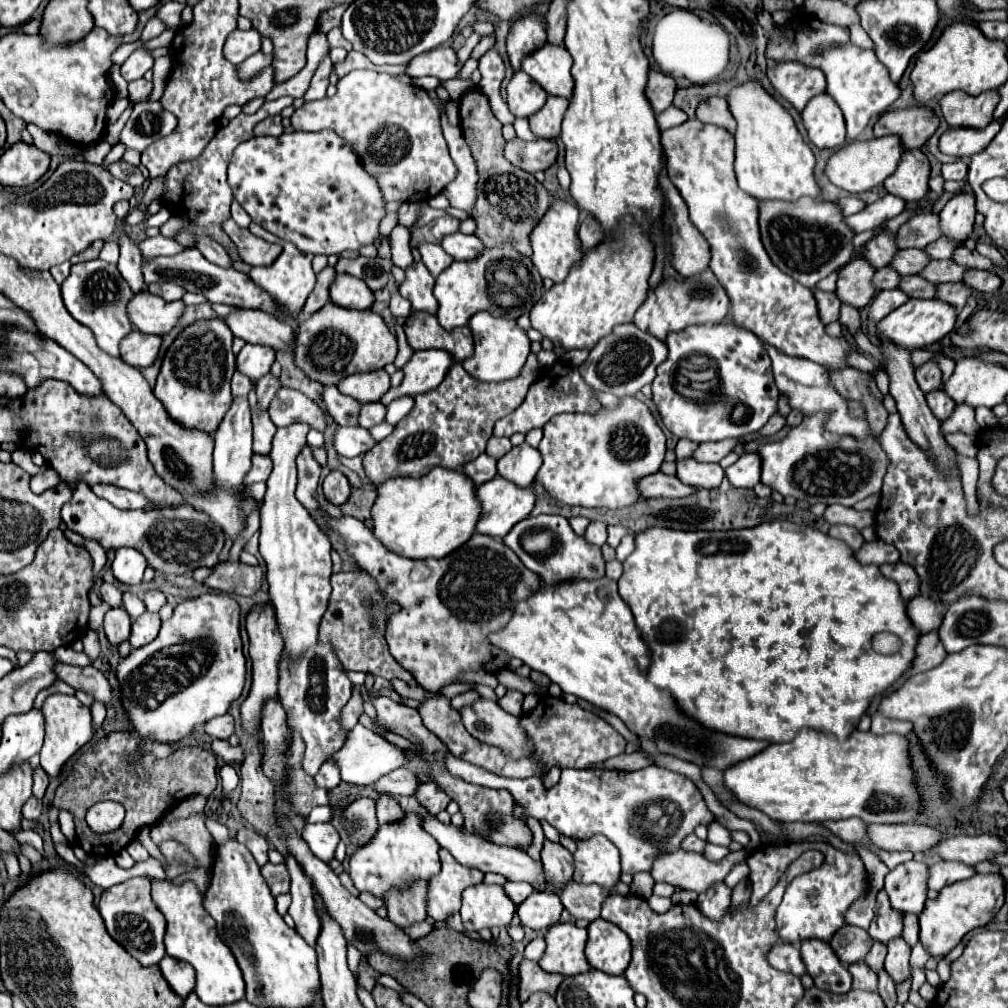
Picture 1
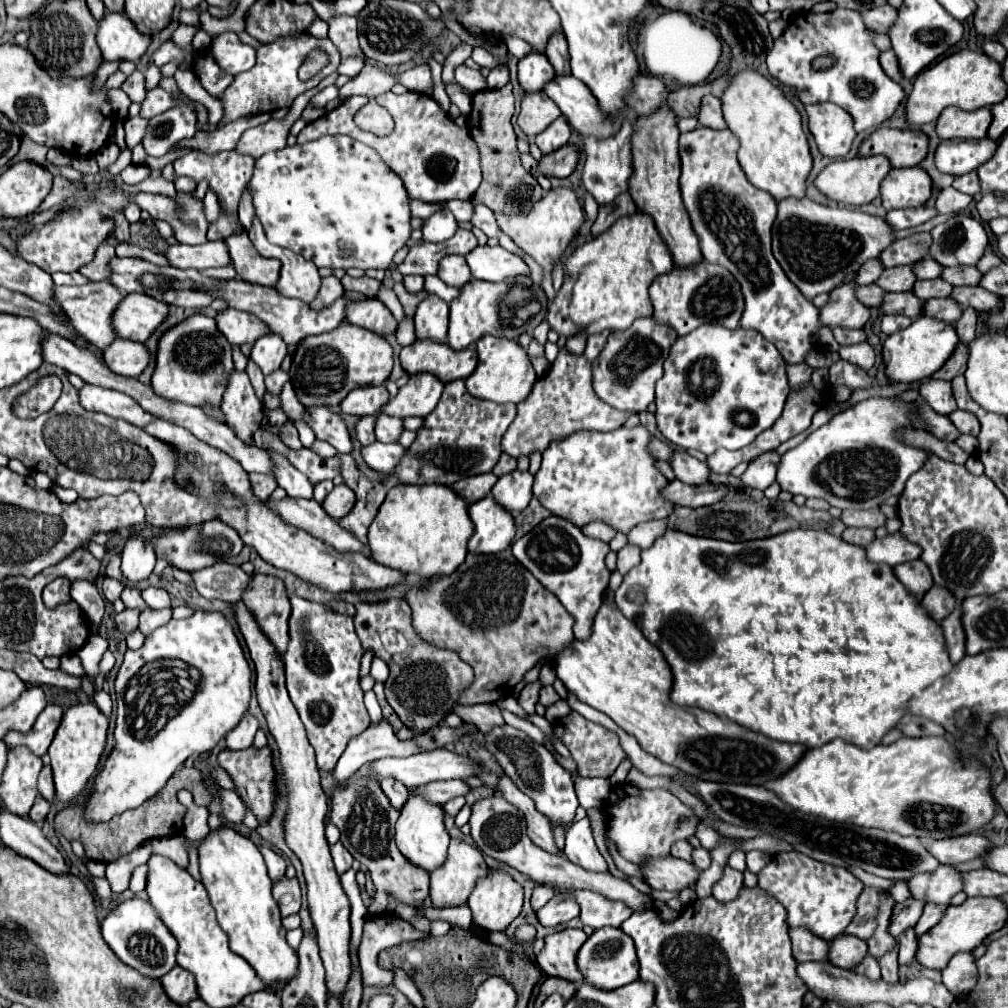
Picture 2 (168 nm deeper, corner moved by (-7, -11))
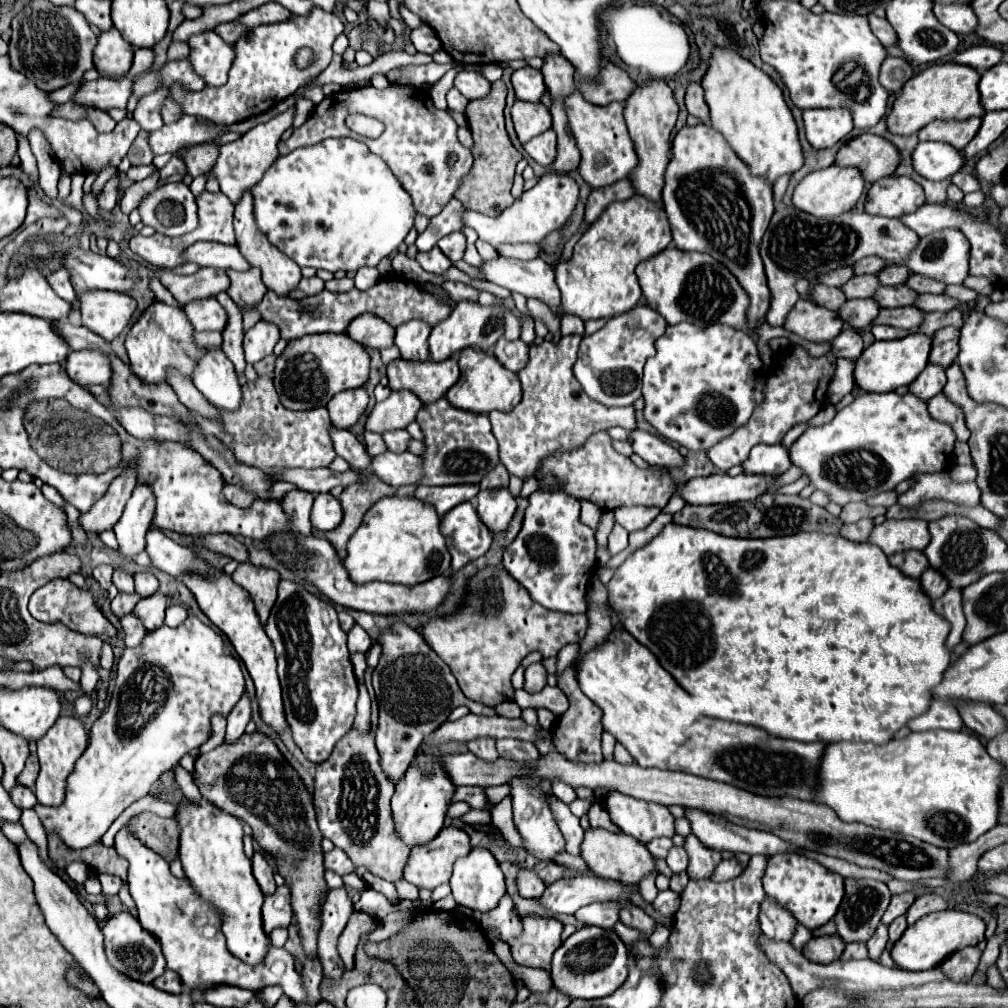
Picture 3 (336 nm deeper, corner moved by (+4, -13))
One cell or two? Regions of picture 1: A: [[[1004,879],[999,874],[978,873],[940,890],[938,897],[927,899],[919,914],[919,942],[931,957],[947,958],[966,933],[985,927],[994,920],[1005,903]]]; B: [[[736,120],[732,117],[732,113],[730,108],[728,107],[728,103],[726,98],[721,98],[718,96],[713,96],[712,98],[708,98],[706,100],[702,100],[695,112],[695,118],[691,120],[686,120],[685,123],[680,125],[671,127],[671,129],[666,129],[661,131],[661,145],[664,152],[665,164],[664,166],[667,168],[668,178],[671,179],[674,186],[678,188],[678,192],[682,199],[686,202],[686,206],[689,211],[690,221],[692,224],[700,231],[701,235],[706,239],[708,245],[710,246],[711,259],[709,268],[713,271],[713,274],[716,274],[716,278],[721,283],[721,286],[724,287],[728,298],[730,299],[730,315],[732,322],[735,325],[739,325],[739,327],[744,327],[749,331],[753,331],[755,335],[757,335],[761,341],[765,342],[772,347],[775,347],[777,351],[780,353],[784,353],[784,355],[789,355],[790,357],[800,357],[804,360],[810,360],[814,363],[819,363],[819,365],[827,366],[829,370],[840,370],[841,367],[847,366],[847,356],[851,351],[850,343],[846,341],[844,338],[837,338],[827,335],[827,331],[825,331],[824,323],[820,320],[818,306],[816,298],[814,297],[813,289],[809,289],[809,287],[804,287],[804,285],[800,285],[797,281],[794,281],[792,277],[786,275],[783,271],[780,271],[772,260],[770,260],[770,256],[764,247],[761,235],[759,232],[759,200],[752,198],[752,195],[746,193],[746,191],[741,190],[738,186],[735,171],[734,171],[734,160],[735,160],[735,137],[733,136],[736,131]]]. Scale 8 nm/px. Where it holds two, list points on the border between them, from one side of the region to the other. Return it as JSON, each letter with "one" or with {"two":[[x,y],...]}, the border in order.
{"A":"one","B":{"two":[[695,118],[704,123],[722,126],[732,134]]}}

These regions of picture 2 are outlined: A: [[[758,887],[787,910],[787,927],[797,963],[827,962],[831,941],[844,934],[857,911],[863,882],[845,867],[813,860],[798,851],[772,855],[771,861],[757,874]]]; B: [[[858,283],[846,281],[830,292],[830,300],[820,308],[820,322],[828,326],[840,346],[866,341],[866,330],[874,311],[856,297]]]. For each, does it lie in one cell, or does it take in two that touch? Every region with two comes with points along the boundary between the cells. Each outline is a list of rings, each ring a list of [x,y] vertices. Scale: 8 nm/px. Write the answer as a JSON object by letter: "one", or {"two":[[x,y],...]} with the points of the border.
{"A":{"two":[[790,929],[803,927],[829,943]]},"B":{"two":[[830,328],[838,325],[864,329]]}}

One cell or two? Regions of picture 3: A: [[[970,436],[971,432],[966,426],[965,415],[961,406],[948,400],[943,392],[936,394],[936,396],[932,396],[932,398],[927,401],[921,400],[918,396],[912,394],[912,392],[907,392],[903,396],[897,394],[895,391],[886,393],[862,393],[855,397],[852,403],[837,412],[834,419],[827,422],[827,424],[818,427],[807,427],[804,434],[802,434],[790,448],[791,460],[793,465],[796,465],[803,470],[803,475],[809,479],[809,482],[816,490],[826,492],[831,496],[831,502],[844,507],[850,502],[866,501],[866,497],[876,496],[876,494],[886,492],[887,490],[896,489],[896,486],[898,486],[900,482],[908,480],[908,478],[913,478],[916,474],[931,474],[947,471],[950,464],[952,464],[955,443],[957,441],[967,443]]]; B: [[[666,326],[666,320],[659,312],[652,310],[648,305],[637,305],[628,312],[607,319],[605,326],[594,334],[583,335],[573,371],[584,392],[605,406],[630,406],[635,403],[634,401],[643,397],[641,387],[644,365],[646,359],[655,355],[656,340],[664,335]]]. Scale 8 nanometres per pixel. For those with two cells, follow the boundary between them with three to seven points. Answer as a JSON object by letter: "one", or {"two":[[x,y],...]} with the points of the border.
{"A":{"two":[[926,401],[927,411],[935,419],[948,423],[955,433],[957,440]]},"B":"one"}

